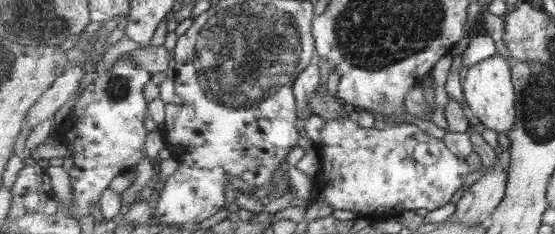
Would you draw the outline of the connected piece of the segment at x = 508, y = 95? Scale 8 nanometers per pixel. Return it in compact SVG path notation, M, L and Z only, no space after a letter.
M497 54L467 69L463 81L465 100L471 106L474 117L496 133L507 134L517 125L516 84L513 83L512 67L511 61Z

